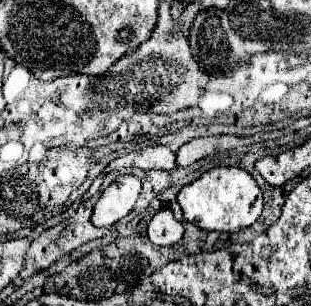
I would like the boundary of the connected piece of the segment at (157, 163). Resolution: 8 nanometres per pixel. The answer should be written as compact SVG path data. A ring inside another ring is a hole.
M156 145L156 147L148 147L148 149L134 151L134 153L128 153L128 155L120 157L118 161L110 163L106 167L106 171L120 169L120 167L140 167L144 171L148 171L148 169L172 171L178 165L176 165L176 155L166 145Z

